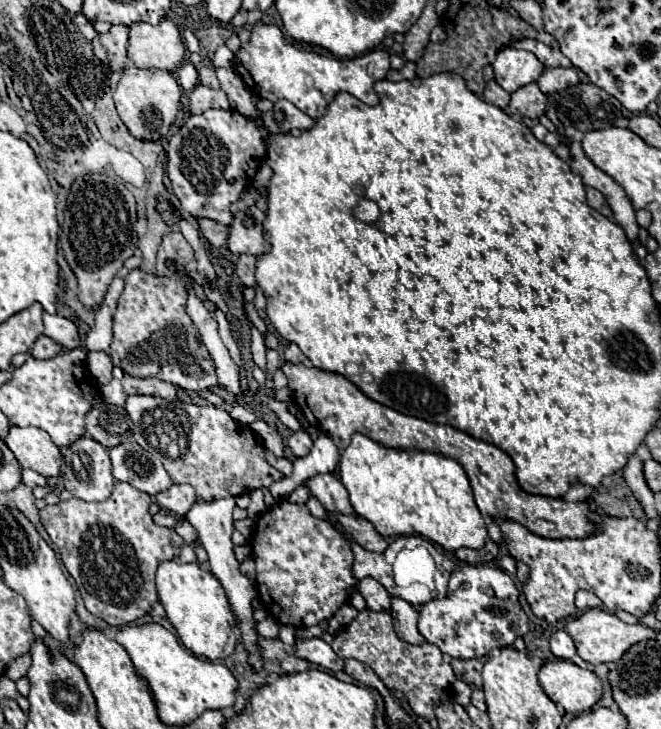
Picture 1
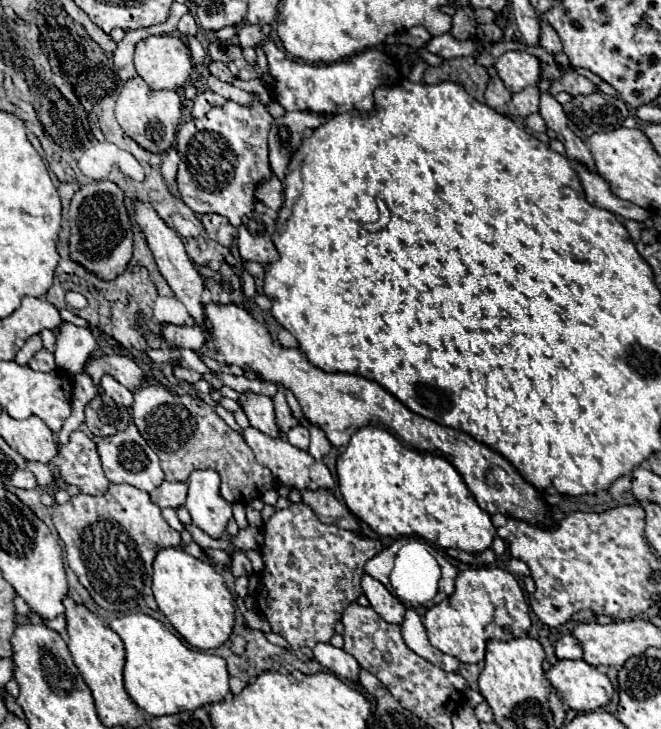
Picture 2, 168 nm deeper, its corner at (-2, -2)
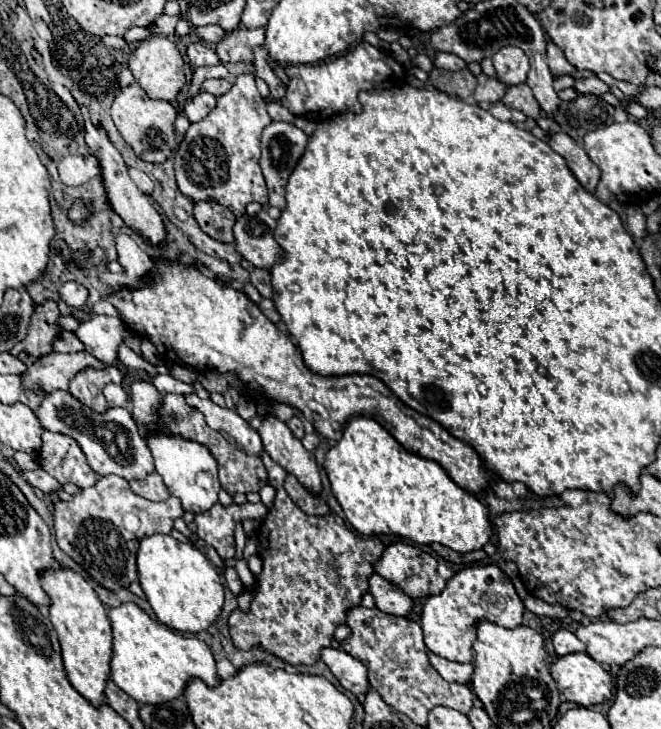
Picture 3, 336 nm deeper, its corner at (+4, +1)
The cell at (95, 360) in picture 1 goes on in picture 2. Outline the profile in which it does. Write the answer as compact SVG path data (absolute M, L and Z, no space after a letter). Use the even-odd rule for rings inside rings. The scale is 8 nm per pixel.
M102 376L100 384L102 384L104 392L106 392L114 402L118 402L118 404L122 404L122 406L126 406L126 408L132 406L132 392L126 390L126 388L124 388L120 382L116 382L112 376Z

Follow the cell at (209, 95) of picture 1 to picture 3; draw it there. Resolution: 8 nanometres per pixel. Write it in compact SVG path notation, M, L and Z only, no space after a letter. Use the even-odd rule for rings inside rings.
M200 91L200 93L184 107L184 111L186 111L188 119L190 119L192 123L196 123L196 121L202 121L202 119L214 109L214 105L216 105L216 97L210 95L210 93L206 93L206 91Z

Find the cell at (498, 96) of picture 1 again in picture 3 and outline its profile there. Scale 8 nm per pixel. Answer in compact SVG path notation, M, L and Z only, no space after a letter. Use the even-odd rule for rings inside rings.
M480 73L476 77L476 91L474 91L474 99L480 105L492 105L496 101L502 99L502 95L506 93L506 85L500 83L496 77L486 77L484 73Z

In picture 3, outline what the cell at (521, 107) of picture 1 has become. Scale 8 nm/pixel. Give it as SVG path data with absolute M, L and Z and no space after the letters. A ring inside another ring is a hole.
M522 83L522 85L512 85L508 87L506 95L502 97L502 103L506 107L512 107L512 109L520 109L526 117L532 117L536 119L540 115L540 107L538 107L538 101L534 99L532 95L532 89Z

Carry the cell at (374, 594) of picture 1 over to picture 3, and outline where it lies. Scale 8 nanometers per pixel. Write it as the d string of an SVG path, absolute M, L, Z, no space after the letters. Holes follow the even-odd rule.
M378 573L370 577L370 593L376 599L376 607L388 615L406 617L412 611L414 601L392 581L386 581Z

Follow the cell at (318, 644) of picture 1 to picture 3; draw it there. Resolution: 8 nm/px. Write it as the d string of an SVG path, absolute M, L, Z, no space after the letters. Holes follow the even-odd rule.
M328 647L322 651L322 661L330 667L332 675L340 681L344 689L358 695L358 699L366 695L366 691L370 689L368 669L358 659L348 655L344 649Z

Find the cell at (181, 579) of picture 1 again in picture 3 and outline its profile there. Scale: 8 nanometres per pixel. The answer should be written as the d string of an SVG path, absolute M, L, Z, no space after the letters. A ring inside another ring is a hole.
M170 535L144 537L136 553L140 587L160 621L182 633L198 633L210 627L224 605L224 579L208 557L190 543L180 543Z

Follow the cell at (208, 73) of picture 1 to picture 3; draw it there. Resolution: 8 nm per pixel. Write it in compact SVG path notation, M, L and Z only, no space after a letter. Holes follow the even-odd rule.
M208 79L208 81L204 81L202 89L212 93L212 95L216 95L216 97L220 97L230 89L230 83L226 79Z

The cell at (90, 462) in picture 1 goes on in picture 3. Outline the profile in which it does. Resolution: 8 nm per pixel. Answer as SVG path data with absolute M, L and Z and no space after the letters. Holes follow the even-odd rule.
M52 431L42 433L38 463L62 485L74 483L84 489L92 487L98 481L98 475L90 469L80 445L72 437L62 433L52 433Z

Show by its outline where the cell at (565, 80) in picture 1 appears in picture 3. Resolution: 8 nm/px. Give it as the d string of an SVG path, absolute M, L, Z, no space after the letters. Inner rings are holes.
M588 77L588 79L576 79L576 85L574 89L578 93L584 93L584 95L604 95L604 93L610 93L610 87L600 81L598 77Z

